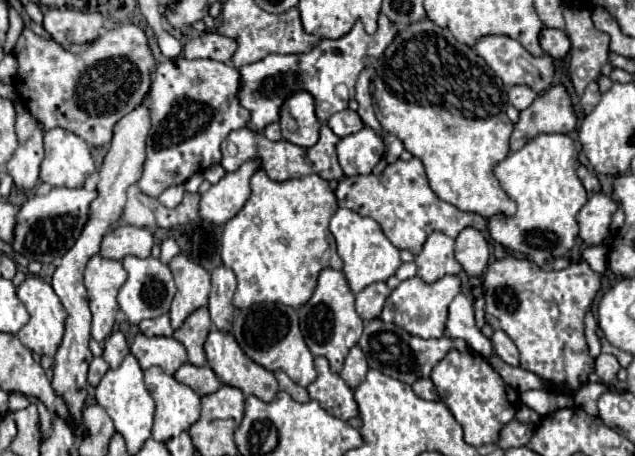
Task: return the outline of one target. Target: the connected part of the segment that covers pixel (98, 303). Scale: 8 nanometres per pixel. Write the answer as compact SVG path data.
M97 254L89 260L83 278L89 296L89 308L93 314L91 336L97 342L103 342L113 330L115 314L119 312L115 298L117 298L117 290L127 280L127 272L121 262Z

